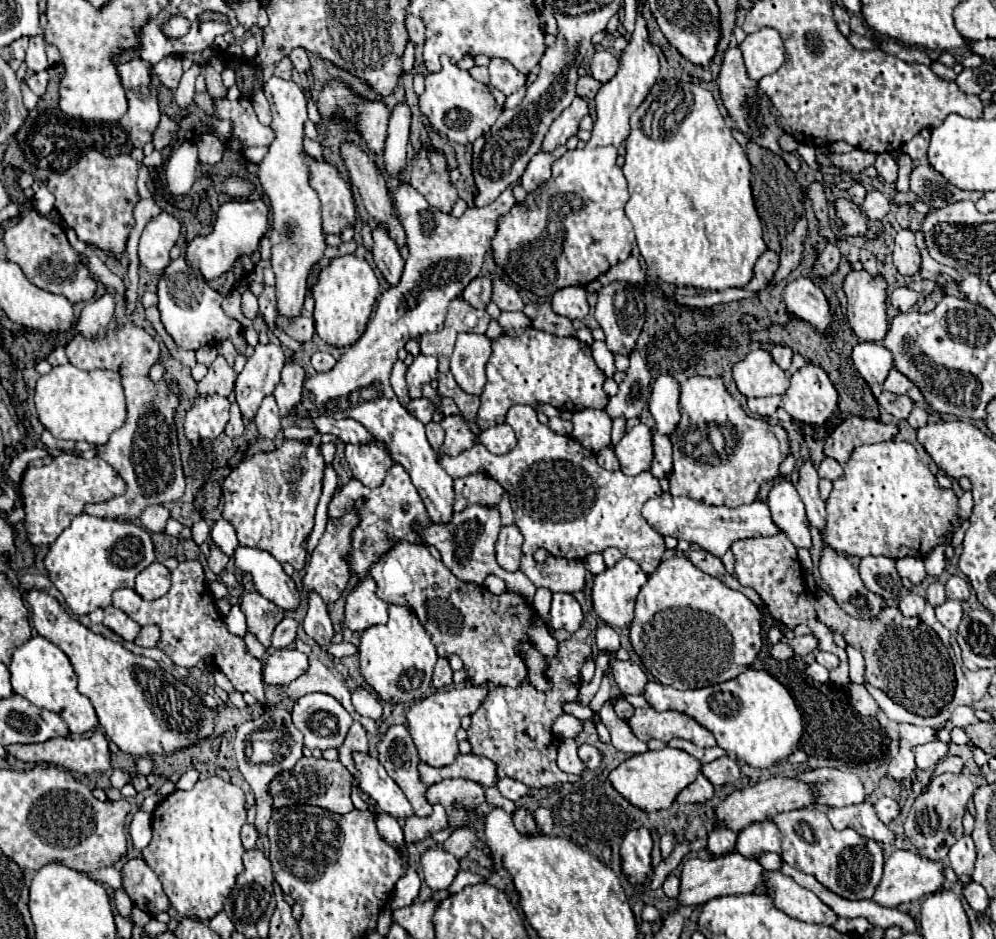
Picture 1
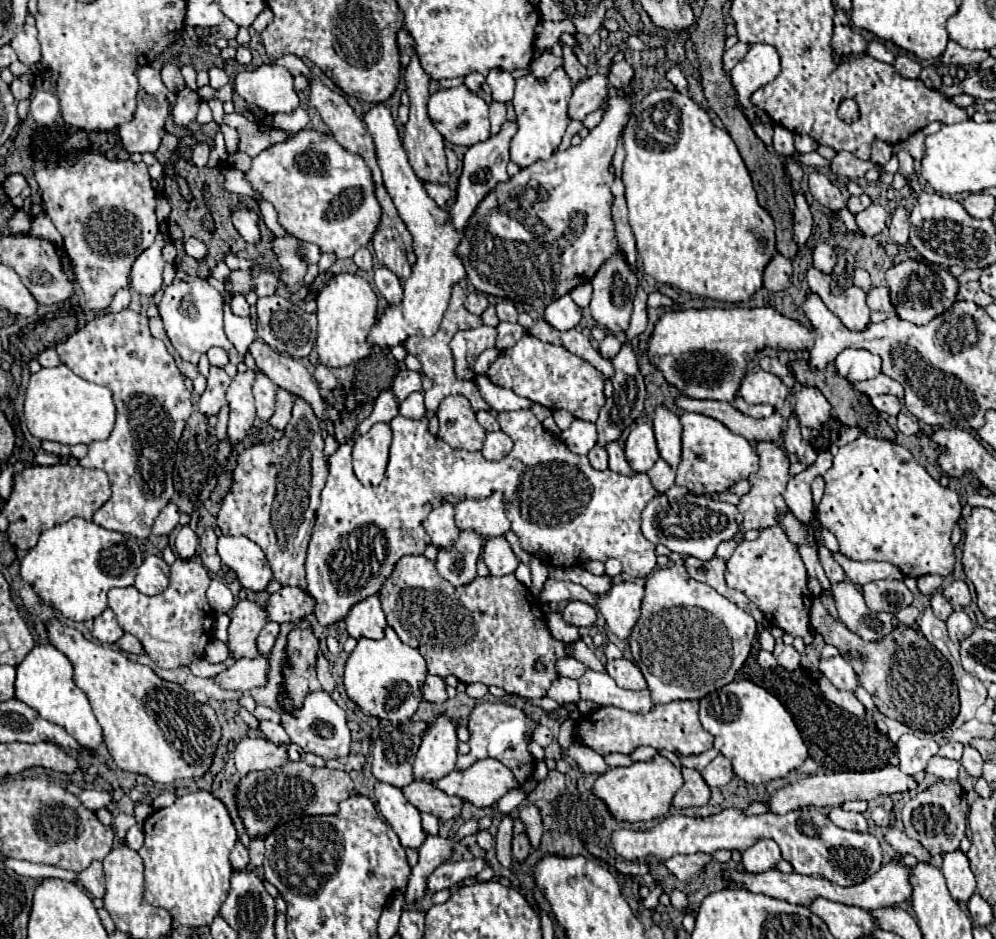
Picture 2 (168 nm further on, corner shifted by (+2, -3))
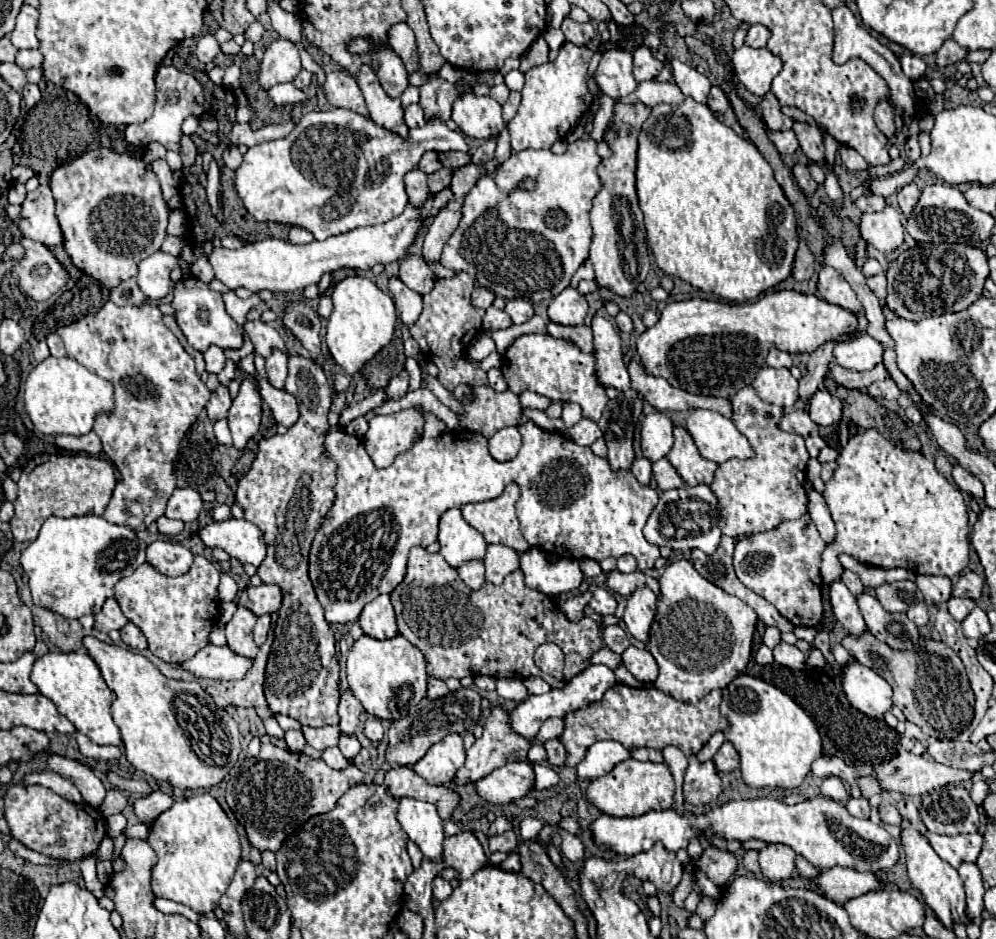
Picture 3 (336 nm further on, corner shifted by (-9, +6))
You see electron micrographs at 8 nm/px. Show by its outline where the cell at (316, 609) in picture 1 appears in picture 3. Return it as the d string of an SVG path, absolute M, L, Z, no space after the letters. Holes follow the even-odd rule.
M342 689L342 695L340 695L340 707L338 707L338 713L340 713L340 731L348 737L352 737L356 733L356 727L360 723L360 713L362 713L362 705L356 697L352 697L350 691Z

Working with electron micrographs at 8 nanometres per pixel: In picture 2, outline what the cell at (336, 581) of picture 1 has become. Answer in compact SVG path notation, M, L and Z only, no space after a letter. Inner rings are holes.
M283 586L279 592L269 596L267 614L273 622L299 622L301 618L313 614L317 600L303 588Z

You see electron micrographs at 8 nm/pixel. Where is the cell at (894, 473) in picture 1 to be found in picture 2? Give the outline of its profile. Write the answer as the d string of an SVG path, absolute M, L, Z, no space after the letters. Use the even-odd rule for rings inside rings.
M857 438L855 442L837 450L833 466L825 472L825 494L819 510L821 526L835 534L841 552L857 562L883 560L901 568L905 576L919 578L923 574L949 576L955 564L951 546L953 526L959 522L961 504L959 494L935 482L927 470L913 458L913 454L895 442L881 438Z

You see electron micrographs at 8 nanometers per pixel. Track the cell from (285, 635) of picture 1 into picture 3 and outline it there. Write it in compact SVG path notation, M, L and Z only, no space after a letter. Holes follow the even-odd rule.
M270 615L258 617L258 621L256 621L256 625L254 625L254 643L256 643L256 645L262 645L262 643L266 641L268 629L270 629Z

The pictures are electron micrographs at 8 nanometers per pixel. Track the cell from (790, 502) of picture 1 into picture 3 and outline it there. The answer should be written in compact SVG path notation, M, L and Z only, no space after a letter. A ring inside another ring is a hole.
M834 581L830 585L830 603L832 603L832 611L838 625L848 635L860 637L866 631L866 623L860 615L856 597L846 589L846 585L842 585L842 581Z

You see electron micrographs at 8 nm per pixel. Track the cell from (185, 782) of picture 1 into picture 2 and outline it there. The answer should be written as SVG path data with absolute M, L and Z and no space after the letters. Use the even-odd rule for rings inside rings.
M165 790L165 792L161 792L159 796L155 796L155 800L153 800L153 808L157 810L157 808L165 808L165 806L171 806L173 802L175 802L175 792L173 790Z

